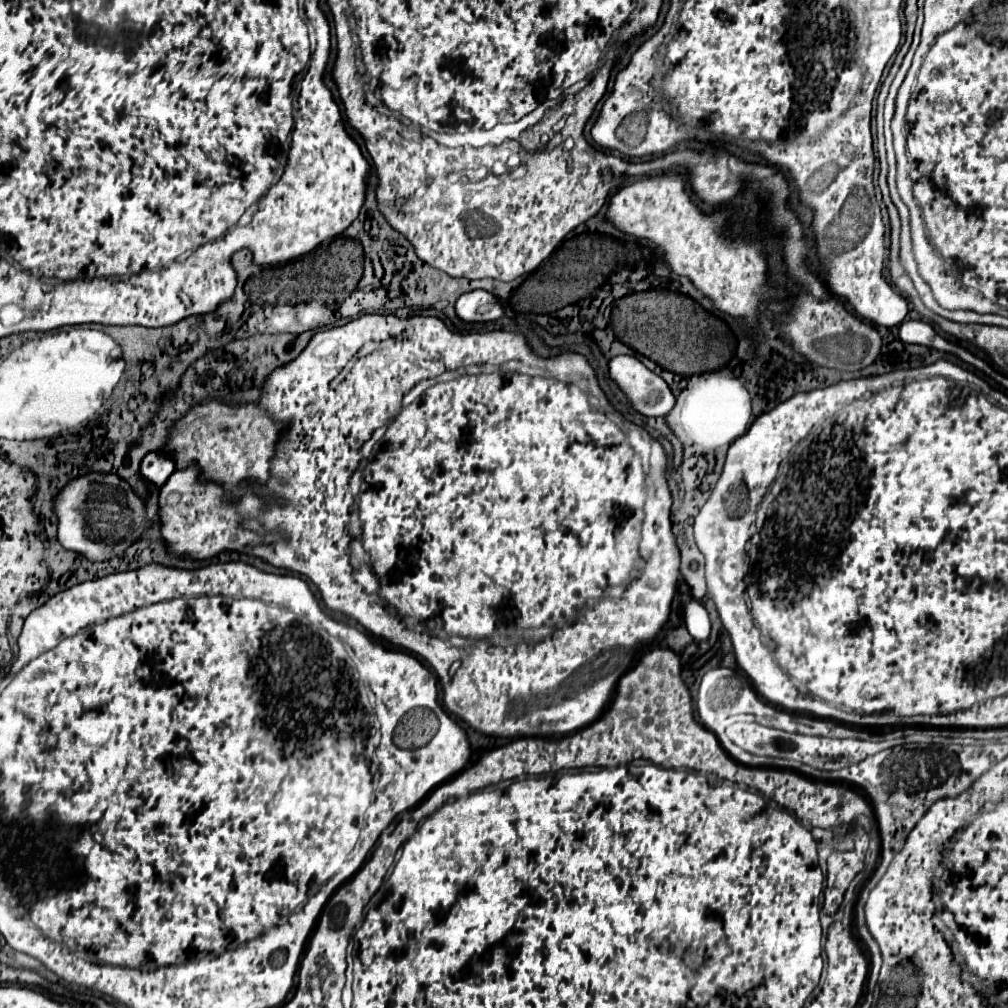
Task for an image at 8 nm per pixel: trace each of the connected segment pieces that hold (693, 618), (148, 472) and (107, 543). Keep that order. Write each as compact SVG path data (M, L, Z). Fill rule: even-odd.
M688 601L684 605L684 625L686 625L688 633L696 641L704 641L710 635L710 619L708 619L708 613L706 613L706 609L698 601Z
M152 451L142 459L140 475L146 481L150 481L156 489L160 489L172 473L174 473L174 461L168 455L164 455L162 451Z
M88 473L78 477L60 491L54 501L54 511L60 519L58 541L70 551L80 551L90 561L104 561L122 555L144 531L144 501L116 475Z

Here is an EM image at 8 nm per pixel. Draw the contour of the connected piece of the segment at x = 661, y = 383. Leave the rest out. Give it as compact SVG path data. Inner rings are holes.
M618 355L608 363L610 379L620 387L626 395L630 405L646 415L646 417L660 417L666 415L676 399L670 393L666 381L646 369L636 357Z

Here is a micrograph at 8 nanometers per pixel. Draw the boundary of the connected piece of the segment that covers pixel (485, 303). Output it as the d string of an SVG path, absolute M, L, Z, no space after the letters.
M470 291L456 301L456 315L466 323L494 321L502 315L502 307L498 305L496 297L492 297L490 293Z

